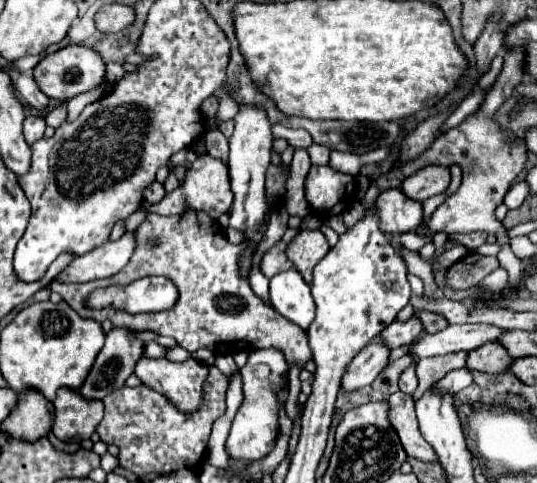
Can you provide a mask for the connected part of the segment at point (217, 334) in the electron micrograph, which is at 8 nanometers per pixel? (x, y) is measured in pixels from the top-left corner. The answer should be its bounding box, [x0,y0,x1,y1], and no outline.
[50,210,312,368]

